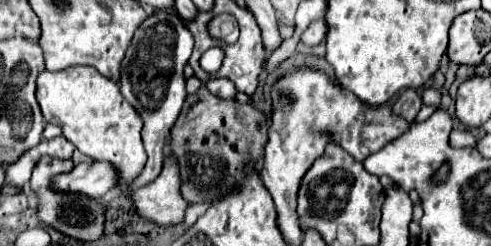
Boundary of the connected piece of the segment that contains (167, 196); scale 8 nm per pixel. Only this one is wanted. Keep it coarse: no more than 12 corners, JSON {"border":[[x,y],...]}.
{"border":[[173,156],[131,194],[137,212],[161,226],[179,224],[187,202]]}

